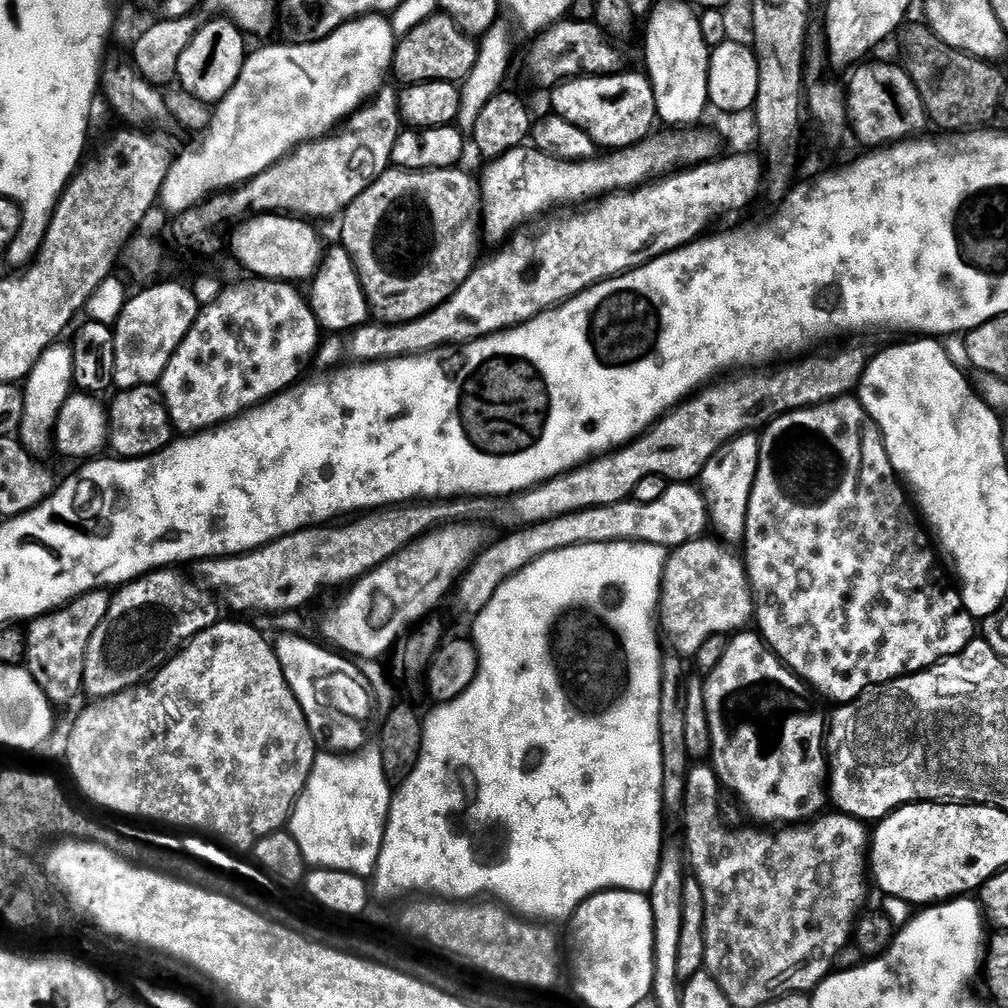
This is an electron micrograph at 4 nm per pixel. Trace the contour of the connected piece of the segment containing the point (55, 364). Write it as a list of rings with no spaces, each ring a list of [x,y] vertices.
[[[57,342],[51,348],[40,355],[34,370],[30,370],[28,379],[23,381],[24,409],[20,419],[20,431],[18,439],[29,456],[39,458],[54,448],[54,433],[58,414],[66,402],[66,398],[72,395],[74,385],[72,382],[72,350],[67,343]]]

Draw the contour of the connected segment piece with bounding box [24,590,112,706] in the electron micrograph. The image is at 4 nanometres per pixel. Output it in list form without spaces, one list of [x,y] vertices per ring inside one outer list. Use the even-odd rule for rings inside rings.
[[[97,590],[77,596],[64,607],[48,612],[45,616],[37,616],[27,625],[28,645],[24,664],[53,705],[59,706],[74,699],[76,695],[81,695],[84,687],[86,646],[90,646],[90,638],[94,638],[98,622],[102,622],[102,618],[106,618],[106,610],[110,610],[112,596],[104,592],[107,591]]]

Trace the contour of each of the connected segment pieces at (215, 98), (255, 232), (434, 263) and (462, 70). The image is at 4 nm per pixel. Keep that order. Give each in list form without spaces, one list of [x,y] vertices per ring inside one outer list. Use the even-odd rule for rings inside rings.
[[[209,19],[194,34],[186,50],[182,51],[175,77],[179,87],[203,104],[209,106],[219,104],[222,98],[226,98],[226,94],[230,94],[234,82],[238,82],[238,74],[242,74],[242,66],[246,59],[244,39],[246,39],[245,33],[231,20]]]
[[[256,214],[240,225],[241,228],[232,236],[232,252],[236,255],[237,262],[248,271],[245,273],[262,280],[289,282],[308,282],[316,275],[326,248],[325,245],[320,245],[320,236],[311,228],[313,225],[307,219],[293,218],[288,214]]]
[[[389,167],[371,186],[349,208],[344,209],[342,221],[344,225],[340,228],[342,247],[350,254],[350,258],[356,267],[358,278],[362,282],[364,297],[368,300],[368,307],[371,315],[377,321],[385,324],[408,324],[412,320],[422,318],[428,312],[435,308],[441,308],[447,300],[451,298],[466,282],[466,278],[471,274],[474,261],[472,261],[472,210],[477,209],[478,202],[478,184],[472,181],[466,173],[460,172],[459,167],[454,168],[435,168],[419,172],[418,170],[406,170],[405,168]]]
[[[437,14],[426,18],[422,26],[414,26],[410,34],[399,37],[396,53],[392,59],[391,71],[401,80],[401,85],[425,84],[426,82],[450,82],[456,84],[464,81],[474,70],[478,44],[450,19],[449,16]]]

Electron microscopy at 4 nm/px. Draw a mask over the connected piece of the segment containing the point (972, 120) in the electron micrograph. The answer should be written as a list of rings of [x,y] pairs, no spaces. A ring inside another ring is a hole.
[[[909,23],[899,33],[900,52],[904,55],[902,67],[910,74],[918,90],[929,121],[940,127],[937,129],[949,133],[976,130],[987,125],[984,123],[995,114],[1004,94],[1004,76],[996,69],[997,65],[946,46],[927,23],[919,23]]]

